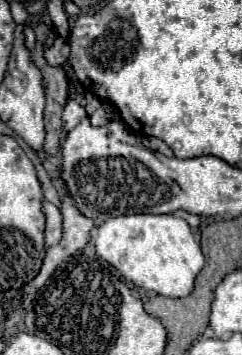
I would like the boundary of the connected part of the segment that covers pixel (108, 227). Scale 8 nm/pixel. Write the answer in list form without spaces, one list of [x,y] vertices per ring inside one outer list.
[[[132,214],[107,219],[95,237],[95,253],[133,285],[165,297],[187,297],[205,259],[185,219],[174,214]]]

